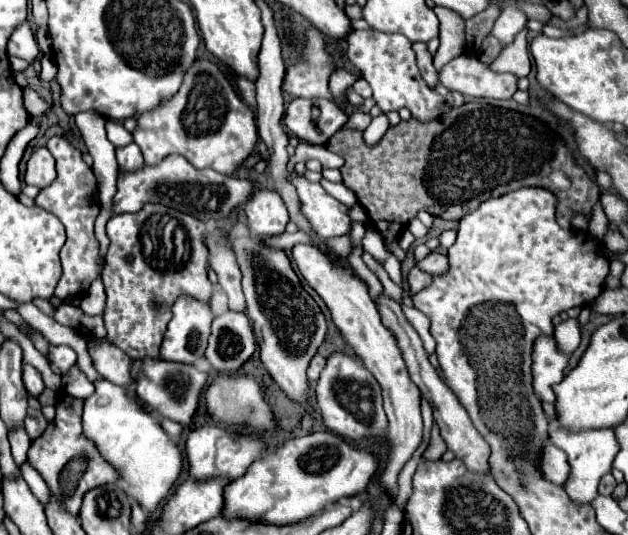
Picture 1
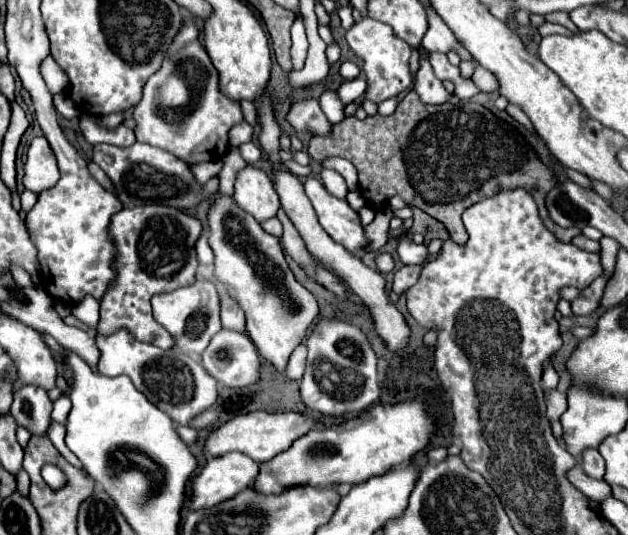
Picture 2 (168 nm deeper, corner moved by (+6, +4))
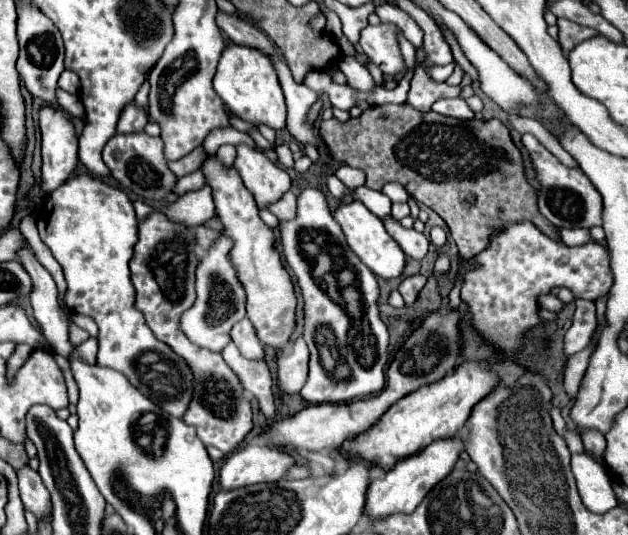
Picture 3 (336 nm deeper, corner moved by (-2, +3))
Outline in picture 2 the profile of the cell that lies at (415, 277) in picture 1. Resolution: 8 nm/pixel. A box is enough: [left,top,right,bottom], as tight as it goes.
[392,265,420,295]

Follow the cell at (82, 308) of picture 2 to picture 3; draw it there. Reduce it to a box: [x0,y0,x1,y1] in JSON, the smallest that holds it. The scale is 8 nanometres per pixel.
[78,338,98,362]

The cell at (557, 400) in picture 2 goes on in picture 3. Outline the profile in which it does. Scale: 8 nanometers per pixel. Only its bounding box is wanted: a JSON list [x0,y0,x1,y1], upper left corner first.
[564,428,586,454]

